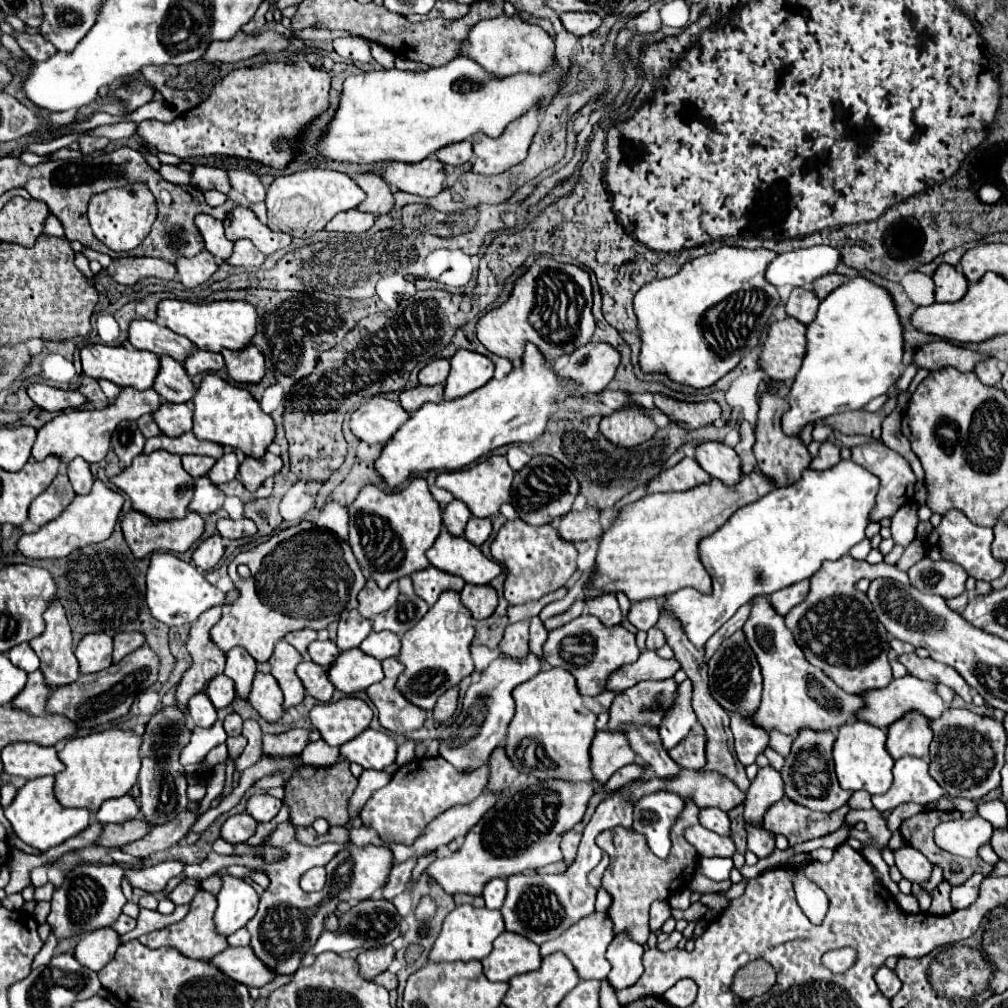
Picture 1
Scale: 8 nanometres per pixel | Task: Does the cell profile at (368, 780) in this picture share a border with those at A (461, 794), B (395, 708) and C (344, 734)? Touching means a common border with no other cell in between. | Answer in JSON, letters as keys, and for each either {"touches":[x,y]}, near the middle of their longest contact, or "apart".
{"A":{"touches":[374,792]},"B":"apart","C":"apart"}

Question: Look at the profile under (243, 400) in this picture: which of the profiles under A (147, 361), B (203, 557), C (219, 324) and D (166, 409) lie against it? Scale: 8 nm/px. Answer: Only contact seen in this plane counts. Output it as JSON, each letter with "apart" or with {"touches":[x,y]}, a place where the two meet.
{"A":"apart","B":"apart","C":"apart","D":{"touches":[192,416]}}

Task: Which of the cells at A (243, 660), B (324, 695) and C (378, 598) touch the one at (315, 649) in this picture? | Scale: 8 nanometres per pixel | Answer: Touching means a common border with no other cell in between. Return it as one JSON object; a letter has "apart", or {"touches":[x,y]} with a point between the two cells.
{"A":"apart","B":{"touches":[316,663]},"C":"apart"}

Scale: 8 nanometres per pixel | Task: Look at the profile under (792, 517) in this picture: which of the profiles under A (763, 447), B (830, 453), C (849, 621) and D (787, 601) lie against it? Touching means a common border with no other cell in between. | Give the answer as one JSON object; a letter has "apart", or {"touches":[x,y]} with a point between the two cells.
{"A":{"touches":[795,482]},"B":{"touches":[826,469]},"C":{"touches":[827,560]},"D":{"touches":[787,586]}}

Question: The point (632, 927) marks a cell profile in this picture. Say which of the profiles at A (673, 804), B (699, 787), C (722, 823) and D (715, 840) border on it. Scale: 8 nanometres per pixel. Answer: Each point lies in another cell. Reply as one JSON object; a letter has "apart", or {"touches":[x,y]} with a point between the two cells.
{"A":{"touches":[669,836]},"B":{"touches":[693,801]},"C":{"touches":[698,817]},"D":{"touches":[689,842]}}

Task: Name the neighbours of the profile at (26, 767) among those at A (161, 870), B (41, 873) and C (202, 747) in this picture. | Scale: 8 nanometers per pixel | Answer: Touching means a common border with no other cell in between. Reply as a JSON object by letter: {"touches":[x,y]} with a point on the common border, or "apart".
{"A":"apart","B":"apart","C":"apart"}

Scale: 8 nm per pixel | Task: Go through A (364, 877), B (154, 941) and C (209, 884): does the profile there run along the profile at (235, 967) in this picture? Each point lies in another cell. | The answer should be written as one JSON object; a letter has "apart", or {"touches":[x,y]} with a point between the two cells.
{"A":{"touches":[262,961]},"B":{"touches":[219,952]},"C":"apart"}

